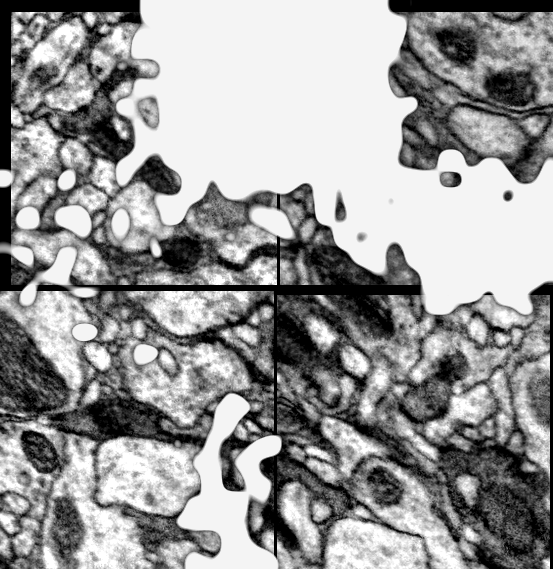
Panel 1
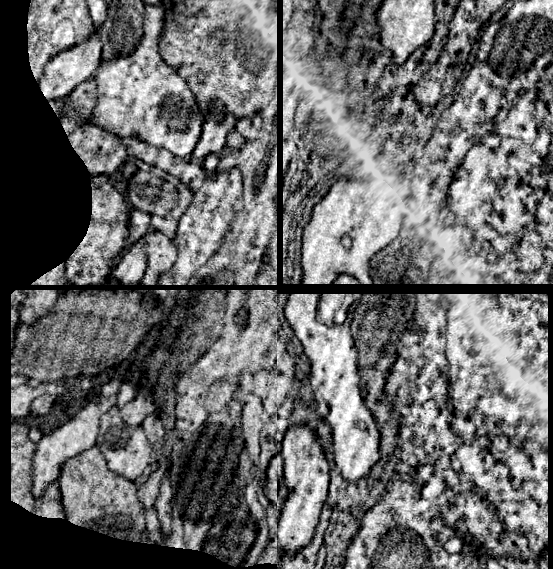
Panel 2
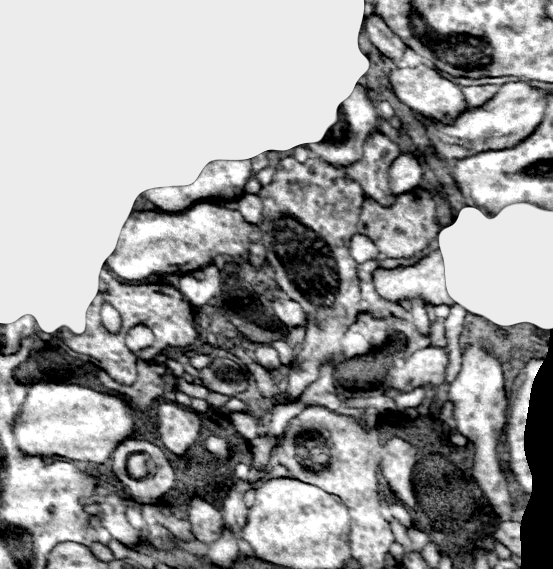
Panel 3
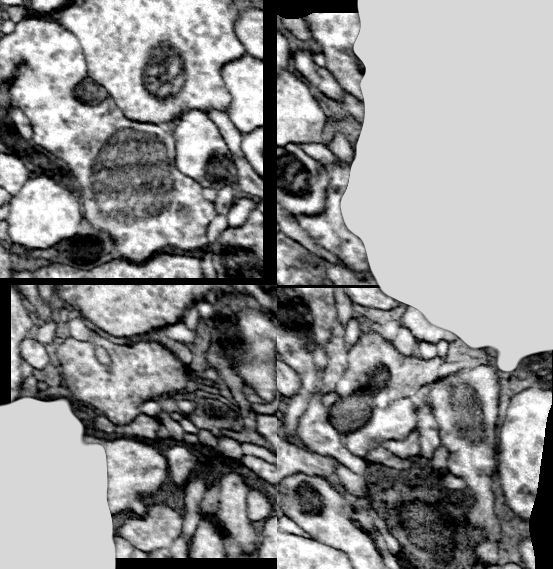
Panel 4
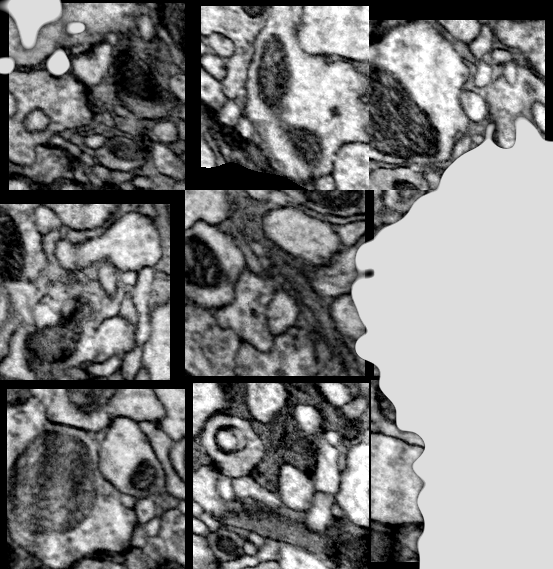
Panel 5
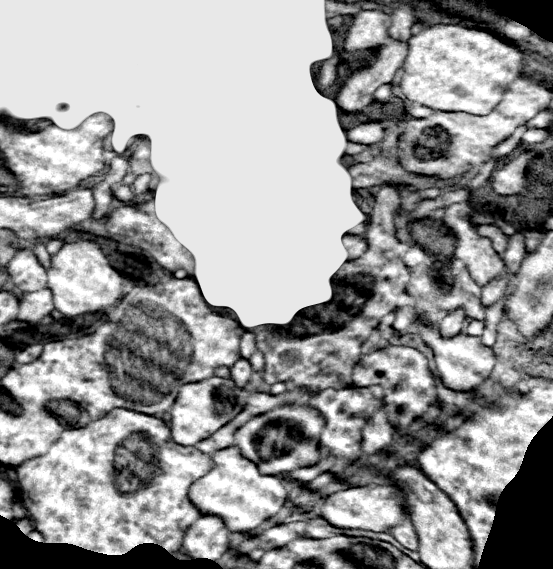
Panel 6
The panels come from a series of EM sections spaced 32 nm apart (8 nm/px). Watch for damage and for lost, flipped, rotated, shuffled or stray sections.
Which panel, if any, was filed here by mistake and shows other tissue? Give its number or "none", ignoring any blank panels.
2

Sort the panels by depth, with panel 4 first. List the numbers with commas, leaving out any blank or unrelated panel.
4, 1, 6, 5, 3

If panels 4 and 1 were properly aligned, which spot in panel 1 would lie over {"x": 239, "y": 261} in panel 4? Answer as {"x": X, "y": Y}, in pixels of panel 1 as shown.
{"x": 331, "y": 260}

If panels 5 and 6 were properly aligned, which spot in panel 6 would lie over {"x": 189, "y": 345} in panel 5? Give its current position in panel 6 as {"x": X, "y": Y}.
{"x": 307, "y": 358}

